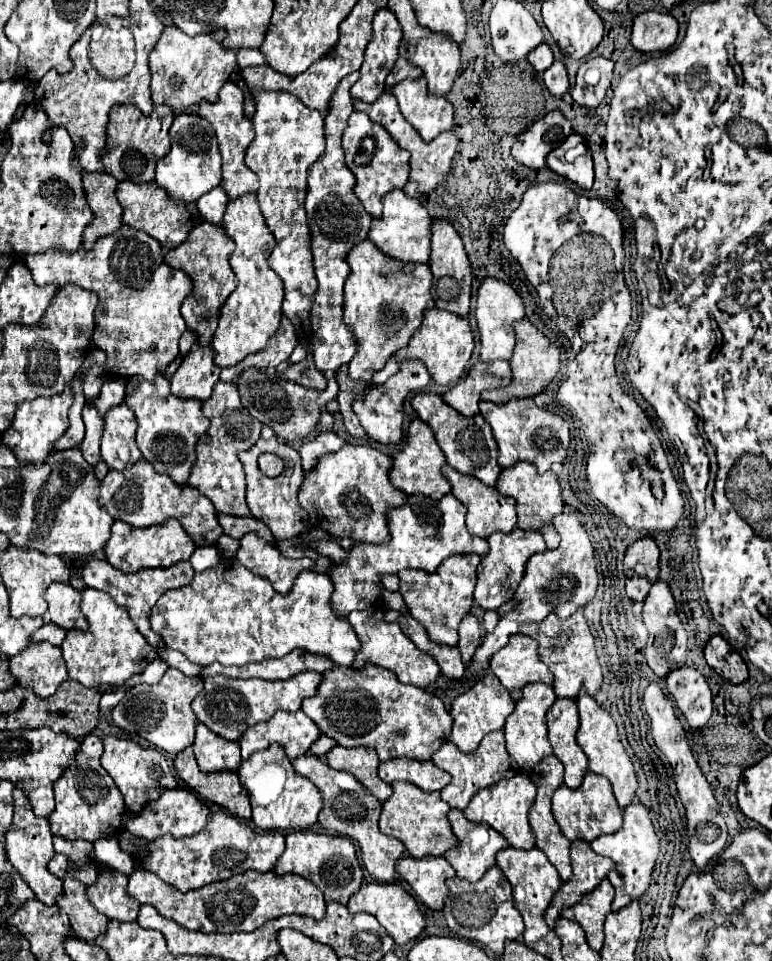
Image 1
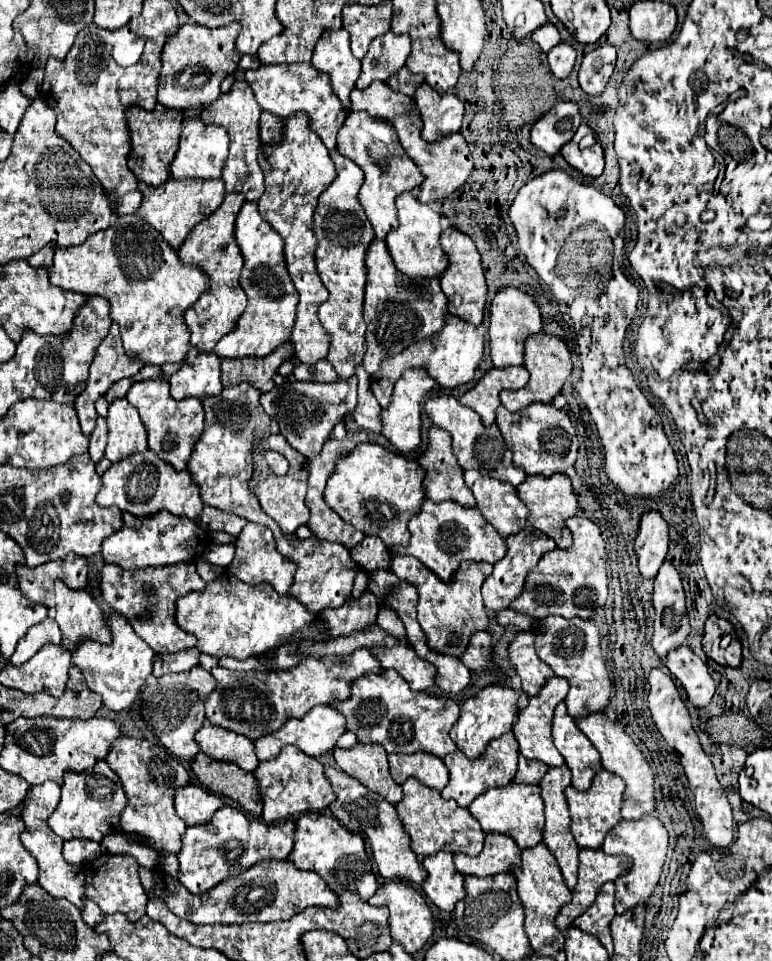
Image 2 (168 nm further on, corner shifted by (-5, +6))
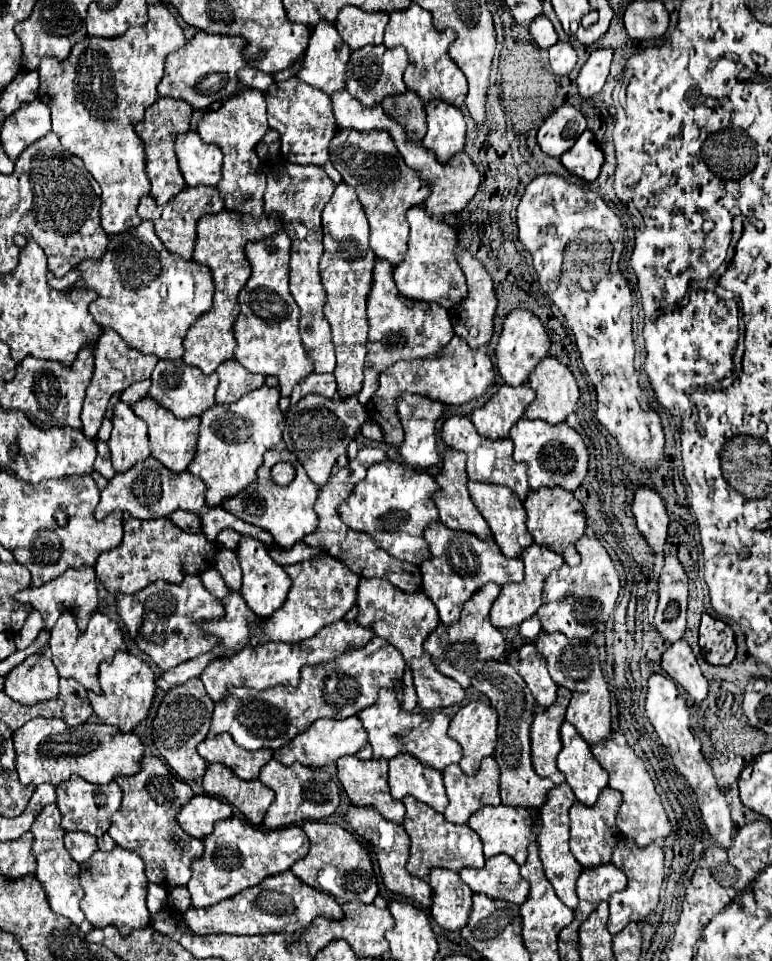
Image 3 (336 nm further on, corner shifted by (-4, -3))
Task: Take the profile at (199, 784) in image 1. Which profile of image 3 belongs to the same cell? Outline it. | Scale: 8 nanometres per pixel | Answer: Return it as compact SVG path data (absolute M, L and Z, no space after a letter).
M221 764L207 766L207 772L203 776L203 788L207 794L235 806L255 826L263 822L265 812L275 798L275 792L267 788L263 782L259 780L245 782L237 778L233 770Z

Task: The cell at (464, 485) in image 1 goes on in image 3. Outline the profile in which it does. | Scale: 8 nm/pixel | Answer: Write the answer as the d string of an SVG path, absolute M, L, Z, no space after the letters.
M469 480L467 488L469 488L469 494L471 494L471 500L479 508L485 522L489 524L489 528L493 532L493 538L499 544L499 548L503 550L503 554L509 556L509 558L519 556L521 550L525 550L525 546L529 546L533 542L531 534L527 532L527 526L525 526L527 514L525 514L525 508L523 508L521 500L511 490L507 490L503 486L493 486L493 484L483 484L483 482L471 482Z

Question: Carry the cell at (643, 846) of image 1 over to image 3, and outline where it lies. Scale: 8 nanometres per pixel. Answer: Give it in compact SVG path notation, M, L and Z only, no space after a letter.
M621 838L617 842L617 846L613 848L613 856L611 856L611 864L617 866L619 870L623 870L629 878L629 884L623 892L617 892L609 898L609 932L617 934L621 928L625 928L629 922L641 922L647 918L647 914L651 910L655 910L657 902L659 902L659 890L663 884L663 870L665 870L665 858L663 858L663 850L657 842L651 842L649 846L641 848L635 844L635 840L631 838Z

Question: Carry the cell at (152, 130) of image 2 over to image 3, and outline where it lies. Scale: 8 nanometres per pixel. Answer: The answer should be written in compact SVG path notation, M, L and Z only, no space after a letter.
M159 98L145 112L145 118L135 126L137 136L145 144L145 172L151 180L151 196L161 204L169 202L171 198L175 198L185 188L185 180L181 178L181 172L179 172L179 166L177 166L175 140L177 140L179 132L189 130L191 114L193 114L193 108L187 102L175 100L175 98Z

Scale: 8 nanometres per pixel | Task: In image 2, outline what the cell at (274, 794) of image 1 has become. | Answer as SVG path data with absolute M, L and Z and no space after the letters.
M286 745L276 759L262 761L254 775L260 783L260 793L264 799L262 819L268 823L278 819L292 819L308 811L322 811L336 799L332 785L324 775L322 763L314 757L308 757L294 745Z

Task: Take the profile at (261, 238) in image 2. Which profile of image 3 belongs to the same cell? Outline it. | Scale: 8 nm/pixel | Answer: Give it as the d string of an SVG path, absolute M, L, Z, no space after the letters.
M281 230L263 240L247 242L245 256L251 264L251 276L239 292L241 312L235 322L235 338L237 338L235 360L253 374L275 374L279 378L279 388L283 396L289 396L293 386L299 384L301 378L313 372L313 364L309 362L305 354L305 348L299 336L299 308L295 306L295 300L289 292L289 244L291 244L289 236Z

